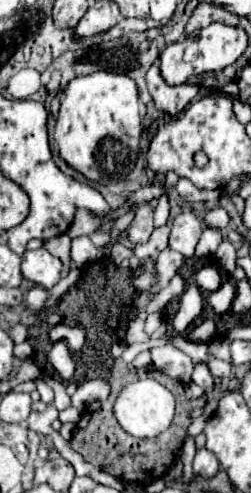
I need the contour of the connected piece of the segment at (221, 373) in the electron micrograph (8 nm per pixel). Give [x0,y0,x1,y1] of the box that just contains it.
[206,357,232,379]

